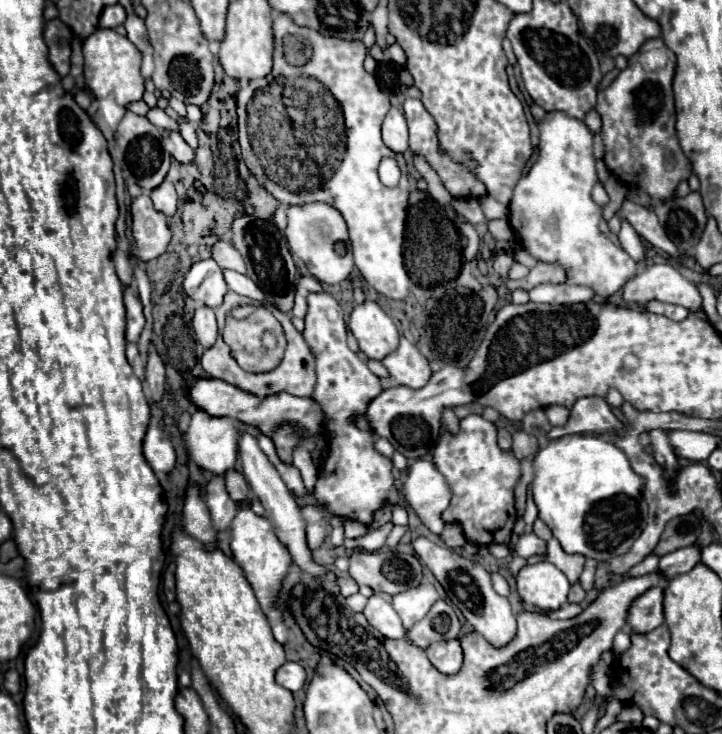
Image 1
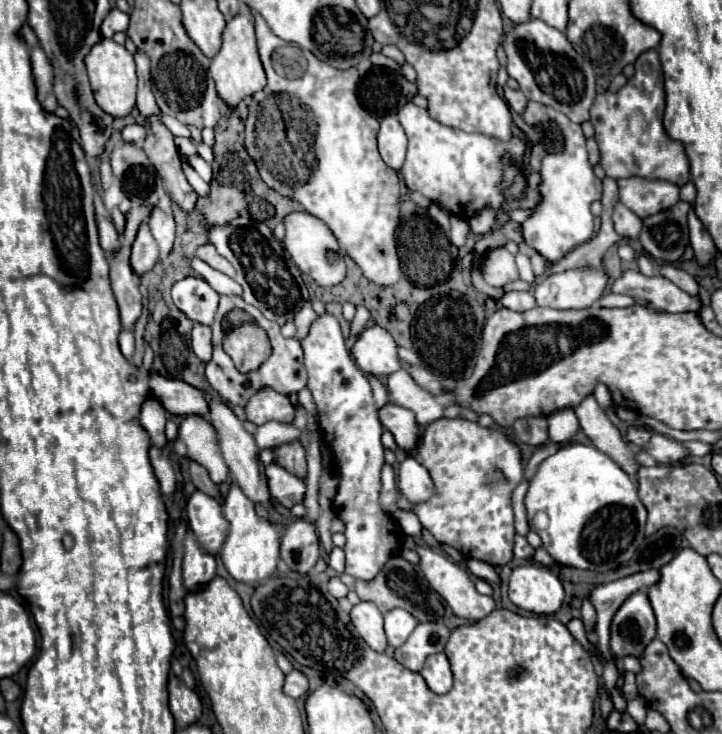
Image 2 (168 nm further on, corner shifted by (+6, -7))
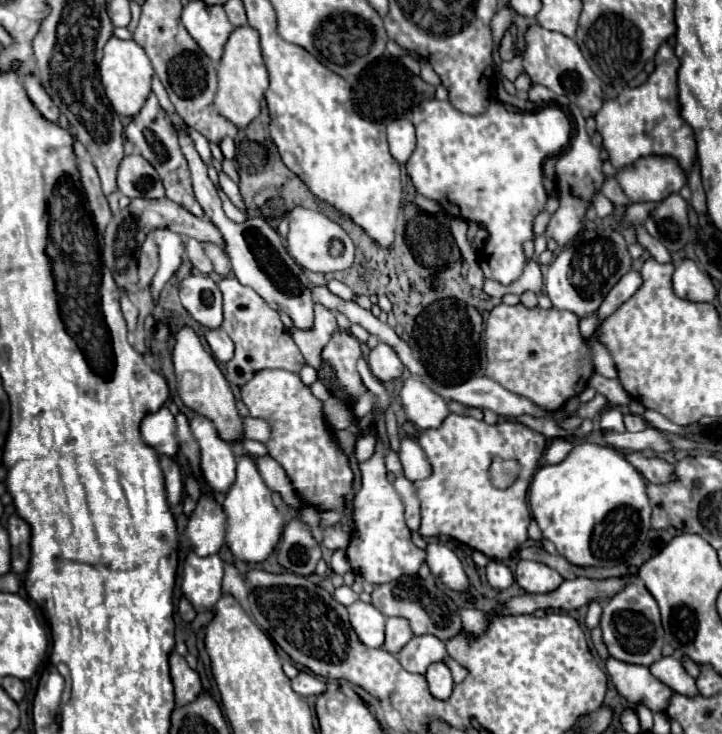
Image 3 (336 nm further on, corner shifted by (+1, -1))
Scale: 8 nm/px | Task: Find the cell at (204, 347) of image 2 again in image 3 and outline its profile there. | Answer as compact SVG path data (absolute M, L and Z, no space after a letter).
M223 329L207 331L205 339L207 339L207 343L211 347L211 353L213 353L213 357L217 361L221 361L221 363L231 361L231 357L233 357L233 341L229 339L229 335Z

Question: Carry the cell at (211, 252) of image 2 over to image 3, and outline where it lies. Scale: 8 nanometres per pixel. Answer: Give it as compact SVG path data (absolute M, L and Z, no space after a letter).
M203 243L203 249L205 249L207 257L211 259L211 263L213 263L213 269L215 269L215 273L219 273L219 275L227 277L227 275L229 275L229 271L231 271L227 253L225 253L225 251L221 249L221 247L217 247L217 245L211 245L211 243Z

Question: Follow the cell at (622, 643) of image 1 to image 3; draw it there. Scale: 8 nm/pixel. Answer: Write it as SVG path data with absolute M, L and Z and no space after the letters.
M661 657L655 665L651 665L651 673L681 695L695 697L699 693L695 687L695 679L687 675L683 665L675 657Z

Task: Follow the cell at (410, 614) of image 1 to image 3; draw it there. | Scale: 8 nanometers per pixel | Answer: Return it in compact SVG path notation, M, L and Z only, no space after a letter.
M389 617L387 619L387 625L385 625L385 643L383 643L383 649L387 649L389 653L397 655L403 645L407 645L407 641L413 637L411 633L411 627L405 619L401 617Z

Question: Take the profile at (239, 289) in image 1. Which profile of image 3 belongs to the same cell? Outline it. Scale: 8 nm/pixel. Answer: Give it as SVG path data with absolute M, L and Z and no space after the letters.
M185 239L185 251L187 251L187 257L189 261L201 271L201 273L211 273L213 271L213 265L211 261L207 259L207 255L203 253L203 247L197 239Z

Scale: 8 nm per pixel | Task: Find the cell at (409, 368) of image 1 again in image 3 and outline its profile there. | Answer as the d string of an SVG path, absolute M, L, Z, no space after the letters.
M411 377L401 389L401 403L407 411L409 421L419 429L435 429L449 415L449 407L443 397L431 391L423 381Z

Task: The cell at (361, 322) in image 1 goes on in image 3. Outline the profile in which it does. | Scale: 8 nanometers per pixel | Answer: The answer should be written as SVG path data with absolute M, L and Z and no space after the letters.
M379 343L379 345L369 353L369 359L367 359L367 361L369 361L371 373L373 373L379 381L383 381L383 383L393 381L393 379L399 379L399 377L403 375L401 369L405 369L403 363L399 361L397 353L395 353L389 345L385 345L385 343Z

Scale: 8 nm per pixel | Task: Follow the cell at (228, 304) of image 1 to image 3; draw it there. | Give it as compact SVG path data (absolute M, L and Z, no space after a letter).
M233 277L221 279L219 289L223 293L223 315L225 315L221 329L225 329L235 343L235 355L227 363L227 381L241 387L261 369L285 369L299 373L305 359L299 347L293 343L289 331L283 327L279 313L271 309L263 301L263 297L259 297L251 287L241 285Z

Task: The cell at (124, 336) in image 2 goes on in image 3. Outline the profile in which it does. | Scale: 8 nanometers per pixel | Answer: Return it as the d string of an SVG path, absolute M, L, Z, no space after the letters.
M125 291L121 293L121 309L123 309L125 321L127 321L127 329L133 331L135 325L137 325L137 307L135 307L135 303L131 301L131 297Z

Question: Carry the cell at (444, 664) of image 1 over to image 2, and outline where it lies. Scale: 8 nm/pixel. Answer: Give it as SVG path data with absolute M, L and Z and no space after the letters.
M444 653L430 655L426 659L420 675L426 679L428 687L438 695L448 693L452 687L452 669L450 669L450 661L446 659Z

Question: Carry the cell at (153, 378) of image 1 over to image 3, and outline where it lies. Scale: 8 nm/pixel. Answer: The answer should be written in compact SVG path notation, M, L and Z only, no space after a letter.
M161 407L143 419L141 435L143 441L157 451L157 455L167 455L171 459L175 457L179 441L175 433L175 419L167 407Z

